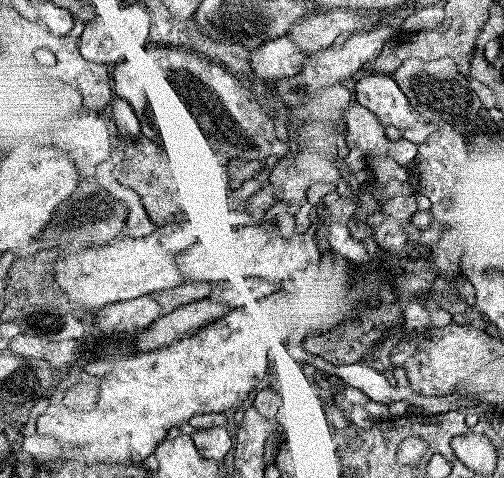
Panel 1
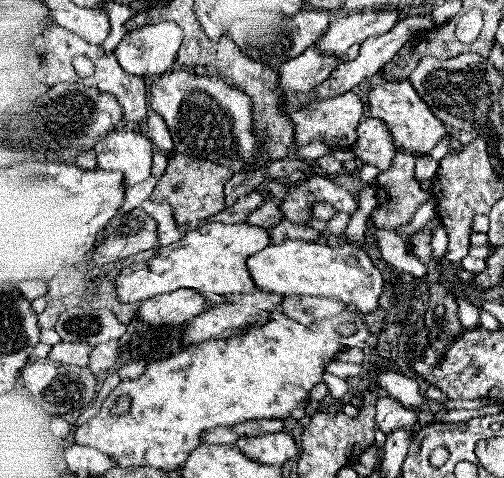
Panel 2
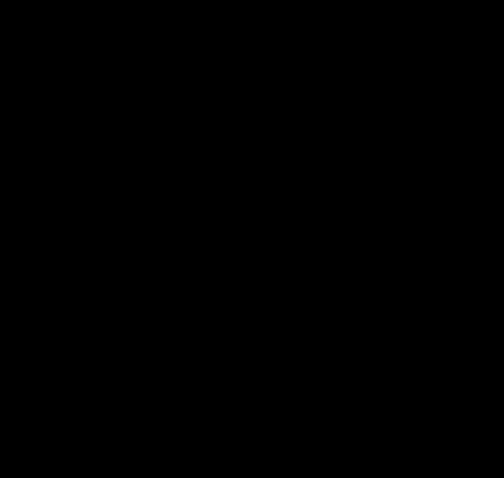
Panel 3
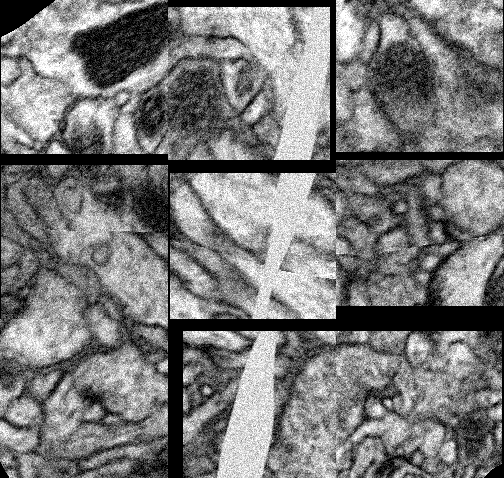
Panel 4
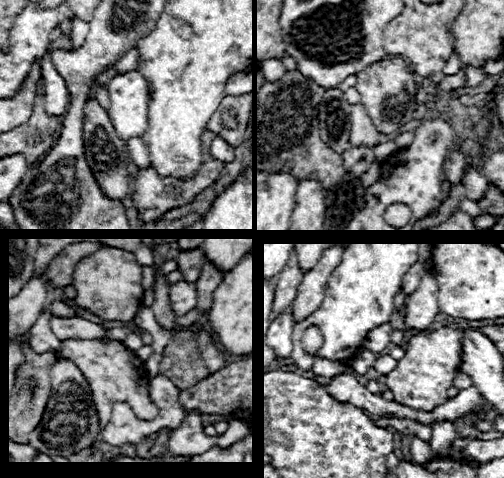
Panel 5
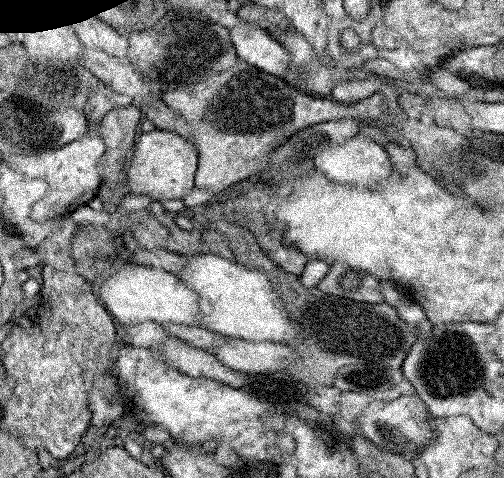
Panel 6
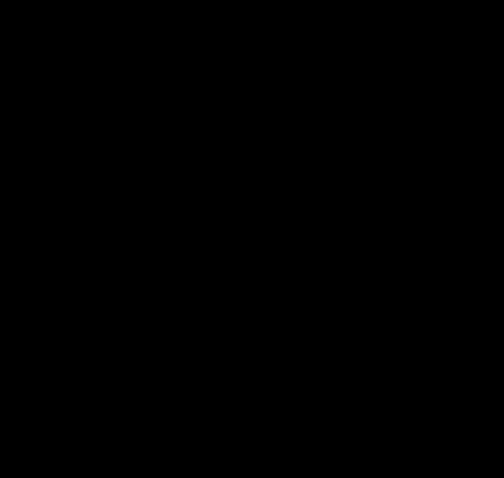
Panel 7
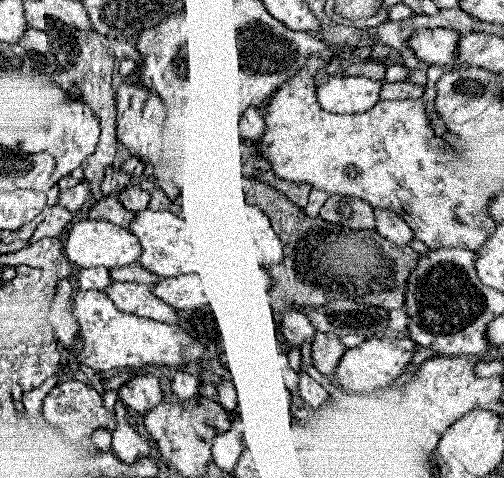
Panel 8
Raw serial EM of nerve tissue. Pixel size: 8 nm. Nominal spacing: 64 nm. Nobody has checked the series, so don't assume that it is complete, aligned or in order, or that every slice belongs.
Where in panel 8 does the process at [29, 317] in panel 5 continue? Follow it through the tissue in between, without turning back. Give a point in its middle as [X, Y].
[70, 12]

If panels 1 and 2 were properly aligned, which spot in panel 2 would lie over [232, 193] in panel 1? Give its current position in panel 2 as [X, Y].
[224, 209]

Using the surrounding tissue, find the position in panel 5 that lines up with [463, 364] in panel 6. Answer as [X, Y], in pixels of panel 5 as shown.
[324, 27]

